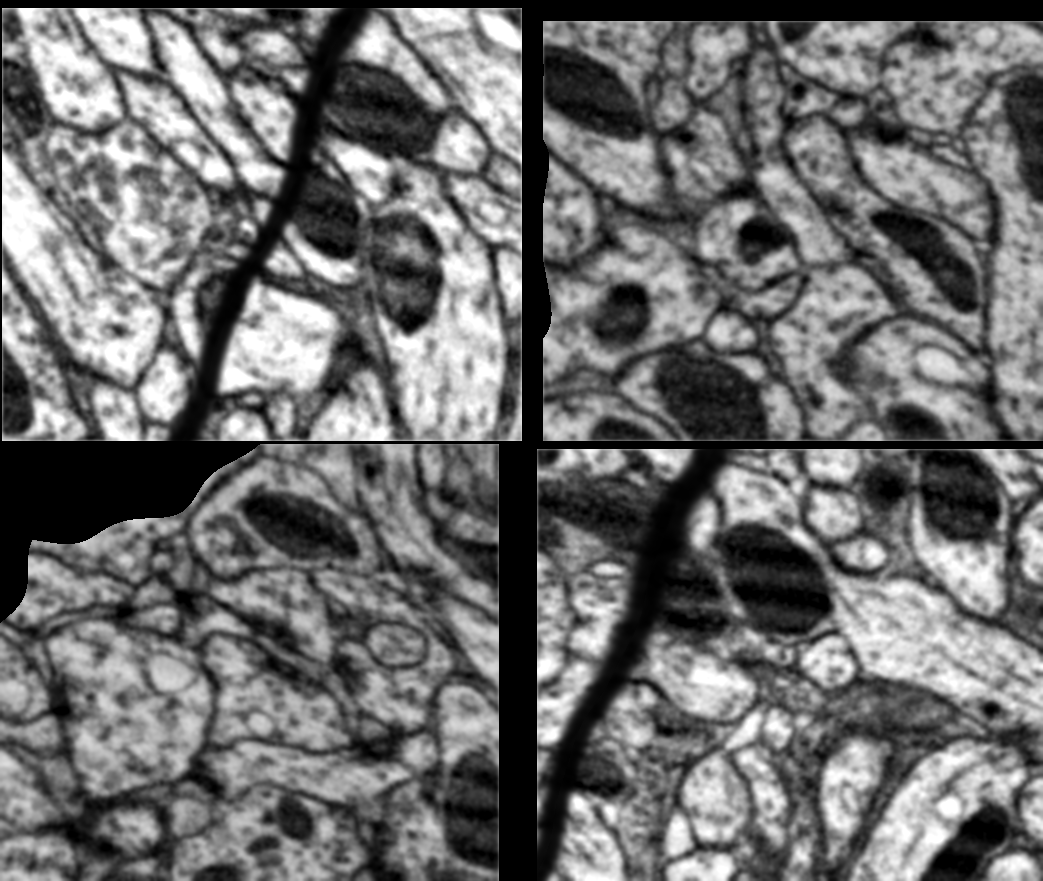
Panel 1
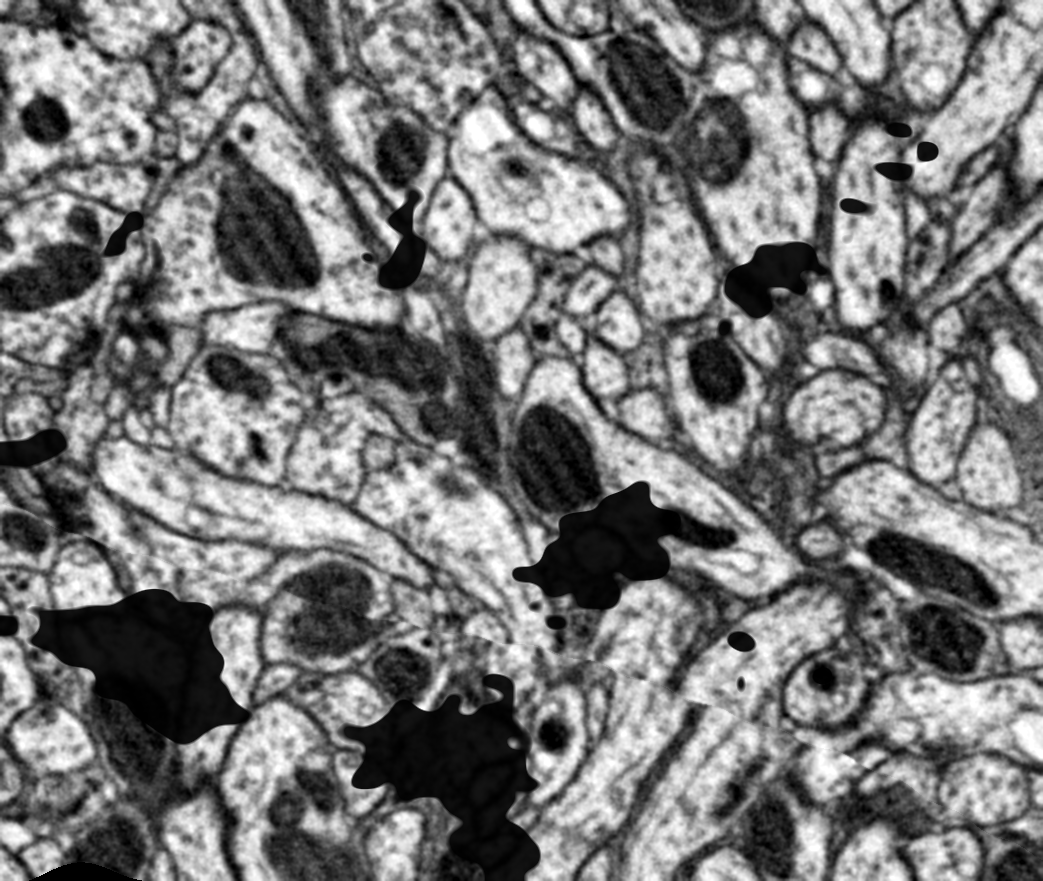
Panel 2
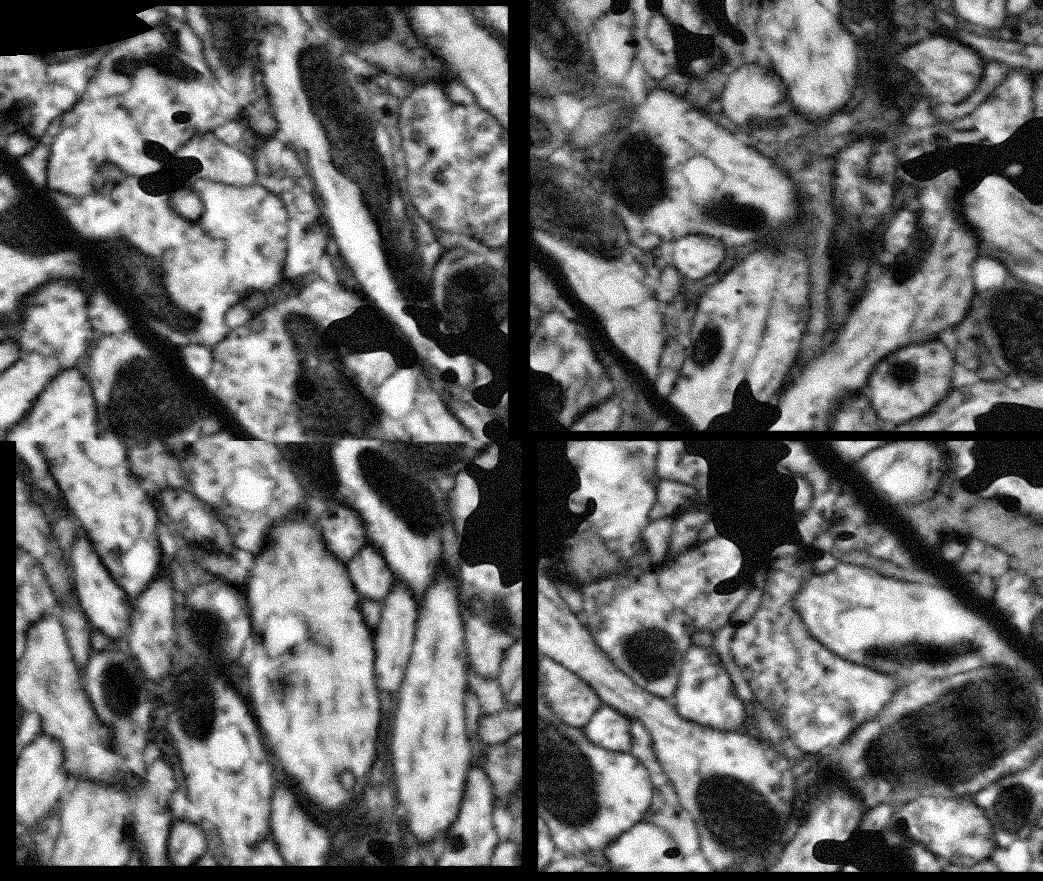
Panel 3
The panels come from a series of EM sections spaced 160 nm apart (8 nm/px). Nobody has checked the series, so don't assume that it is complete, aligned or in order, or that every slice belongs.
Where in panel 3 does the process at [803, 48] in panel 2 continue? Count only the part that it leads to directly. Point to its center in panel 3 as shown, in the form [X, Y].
[371, 576]

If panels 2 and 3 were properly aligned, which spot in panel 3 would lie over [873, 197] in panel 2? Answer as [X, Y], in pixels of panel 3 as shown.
[433, 748]

